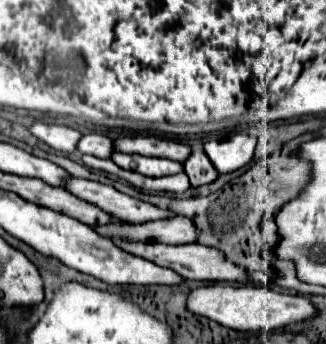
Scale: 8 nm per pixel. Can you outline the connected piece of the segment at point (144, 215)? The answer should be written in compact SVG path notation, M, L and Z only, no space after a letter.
M66 178L64 190L68 190L72 196L94 204L96 208L102 208L112 218L118 218L120 222L150 222L150 220L160 220L160 218L170 218L174 216L168 210L160 210L148 202L130 198L122 192L118 192L112 186L104 186L100 182L92 180L82 180L82 178Z

